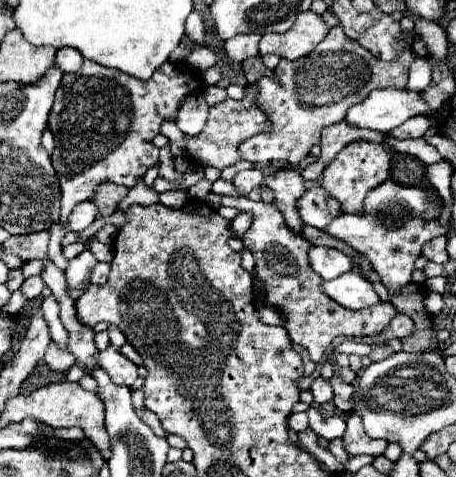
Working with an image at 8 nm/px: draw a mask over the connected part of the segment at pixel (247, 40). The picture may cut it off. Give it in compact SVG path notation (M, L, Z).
M239 34L235 38L225 40L223 50L225 50L227 60L231 64L237 64L237 62L243 62L245 58L257 56L259 54L259 50L257 50L259 40L261 40L261 34Z

